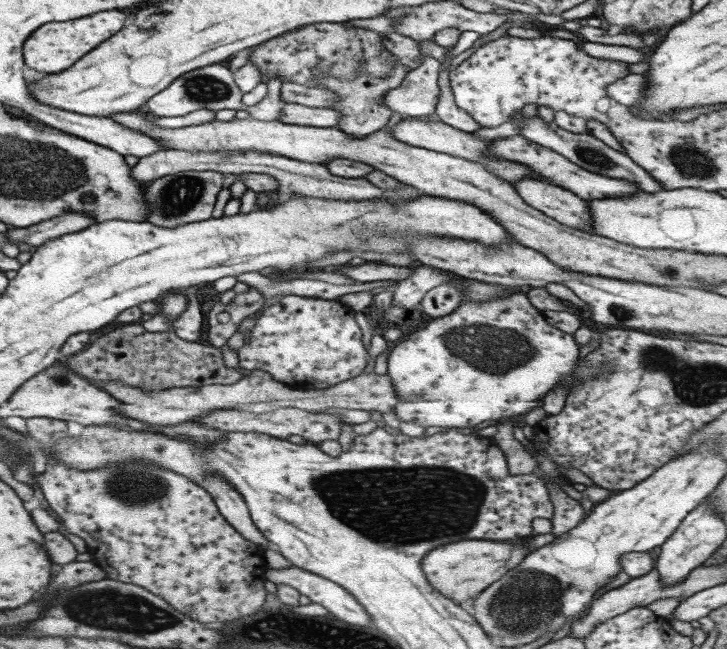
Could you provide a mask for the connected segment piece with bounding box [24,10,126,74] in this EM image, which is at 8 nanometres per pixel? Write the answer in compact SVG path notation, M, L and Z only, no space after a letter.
M106 10L98 14L90 14L90 18L78 18L74 22L50 22L40 26L26 42L24 42L24 64L38 72L62 72L70 68L76 60L80 60L86 52L94 50L104 38L110 38L124 26L126 14L118 10Z

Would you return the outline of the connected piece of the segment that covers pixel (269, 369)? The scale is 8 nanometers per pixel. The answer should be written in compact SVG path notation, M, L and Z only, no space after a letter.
M283 296L276 304L266 307L256 319L248 341L238 349L237 354L241 370L262 370L294 390L322 390L360 376L364 373L369 356L352 308L338 302L338 299L322 300L304 296Z

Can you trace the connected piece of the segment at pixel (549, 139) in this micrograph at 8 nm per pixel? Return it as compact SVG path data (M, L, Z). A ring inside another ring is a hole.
M521 110L518 111L518 113L514 113L509 121L516 122L516 124L520 126L518 135L524 136L526 140L536 142L536 144L544 146L544 148L550 148L550 150L558 152L560 156L568 158L570 162L574 162L576 166L580 166L580 168L584 168L584 170L606 177L610 176L610 178L613 179L624 178L624 180L630 180L630 182L640 186L642 190L646 190L646 192L662 190L662 186L660 186L656 180L652 180L652 176L650 176L650 174L641 166L638 166L626 152L621 152L609 147L590 132L570 132L558 127L554 121L552 121L552 123L544 123L542 117L539 117L538 115L535 115L532 118L524 118L522 117Z

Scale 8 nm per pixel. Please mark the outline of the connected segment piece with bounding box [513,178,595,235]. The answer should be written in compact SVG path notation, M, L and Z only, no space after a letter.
M522 178L514 182L513 188L530 205L576 230L594 235L590 207L576 193L546 180Z

